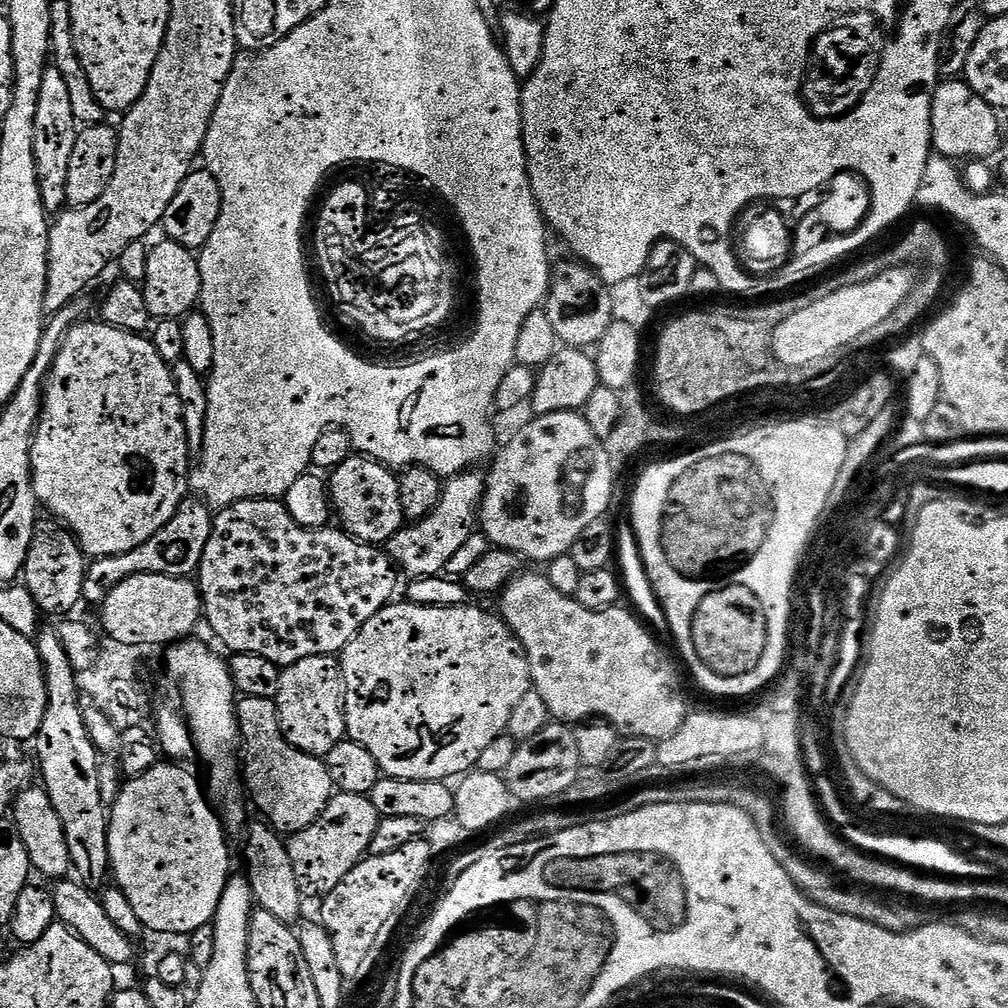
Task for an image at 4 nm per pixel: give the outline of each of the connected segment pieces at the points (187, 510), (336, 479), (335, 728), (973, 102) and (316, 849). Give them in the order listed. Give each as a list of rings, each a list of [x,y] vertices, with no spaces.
[[[189,499],[181,504],[176,517],[140,548],[130,550],[121,556],[99,557],[88,570],[87,595],[89,597],[98,595],[97,597],[103,598],[108,595],[112,588],[132,575],[156,574],[195,577],[199,573],[200,563],[204,561],[204,555],[214,531],[213,509],[203,499],[196,499]]]
[[[354,454],[329,477],[329,495],[333,509],[340,514],[341,527],[373,546],[385,545],[400,532],[406,519],[403,514],[399,477],[387,465]]]
[[[336,656],[302,658],[302,662],[291,664],[284,672],[282,701],[286,739],[299,752],[326,758],[346,739],[347,718],[344,716],[346,687],[344,670]]]
[[[951,79],[943,81],[932,99],[932,142],[937,155],[942,155],[951,160],[966,158],[965,160],[988,160],[994,155],[1002,144],[1002,134],[998,124],[999,113],[986,101],[976,94],[967,84],[967,81]]]
[[[341,791],[333,797],[327,811],[309,828],[295,833],[287,841],[288,853],[296,868],[296,875],[319,894],[333,892],[348,875],[369,855],[382,817],[368,796],[356,796]]]

